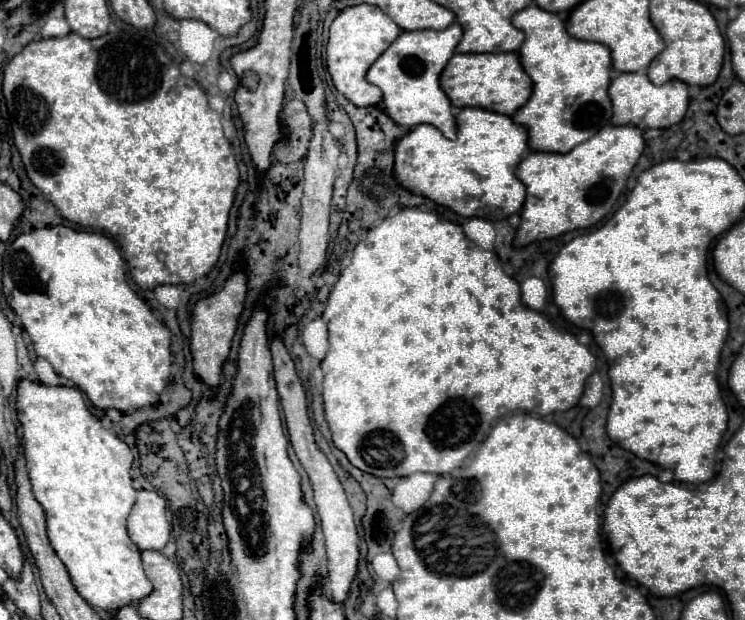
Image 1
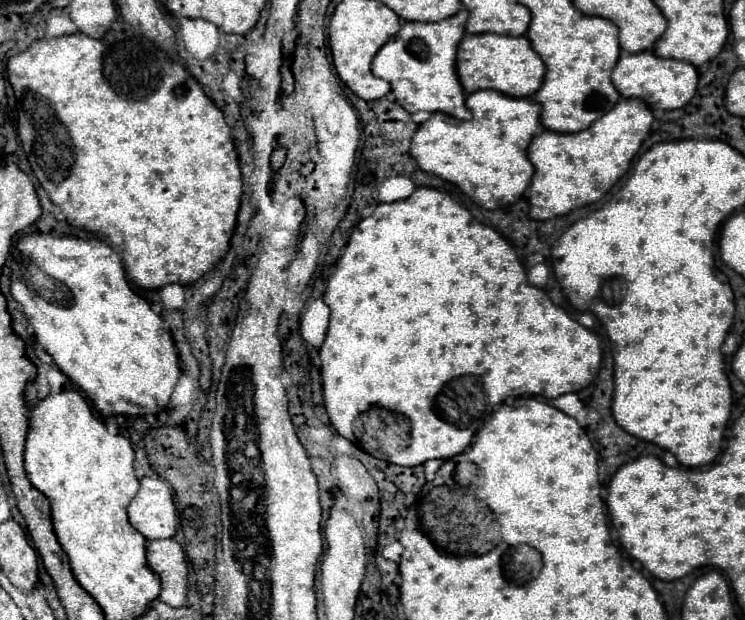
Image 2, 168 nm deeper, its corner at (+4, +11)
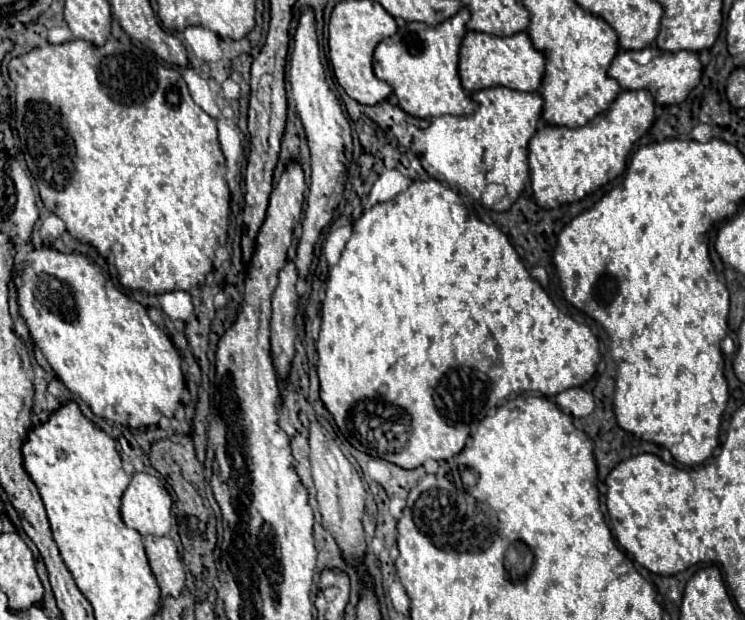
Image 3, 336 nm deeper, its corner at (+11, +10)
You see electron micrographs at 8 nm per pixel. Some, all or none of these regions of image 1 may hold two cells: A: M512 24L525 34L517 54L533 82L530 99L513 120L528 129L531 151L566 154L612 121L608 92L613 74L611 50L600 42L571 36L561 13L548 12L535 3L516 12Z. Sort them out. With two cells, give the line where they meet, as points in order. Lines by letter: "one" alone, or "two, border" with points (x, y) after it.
A: one

